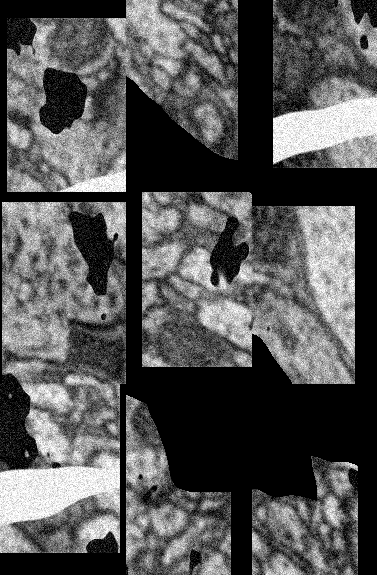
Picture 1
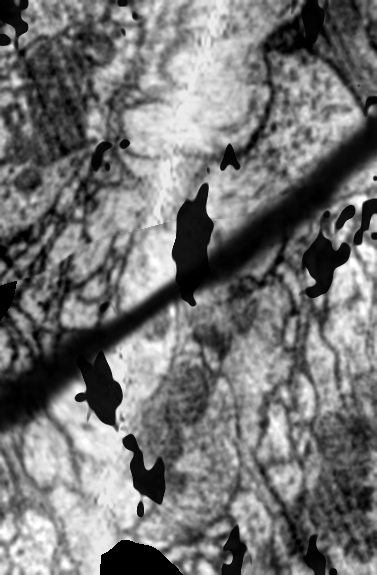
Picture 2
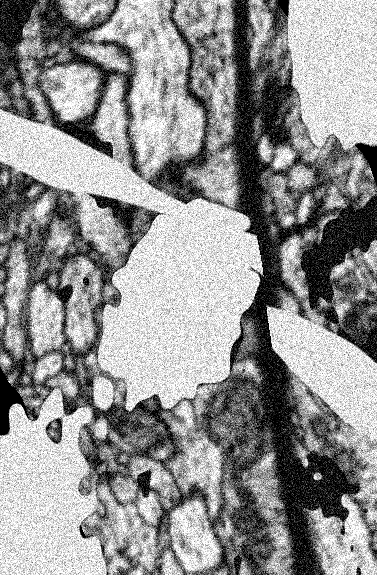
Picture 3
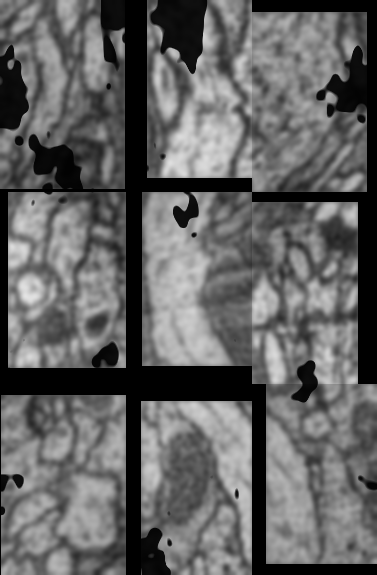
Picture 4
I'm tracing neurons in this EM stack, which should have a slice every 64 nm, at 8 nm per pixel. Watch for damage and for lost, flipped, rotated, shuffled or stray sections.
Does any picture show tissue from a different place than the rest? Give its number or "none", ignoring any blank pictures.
none

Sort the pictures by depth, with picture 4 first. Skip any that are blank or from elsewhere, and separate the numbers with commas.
4, 3, 2, 1

